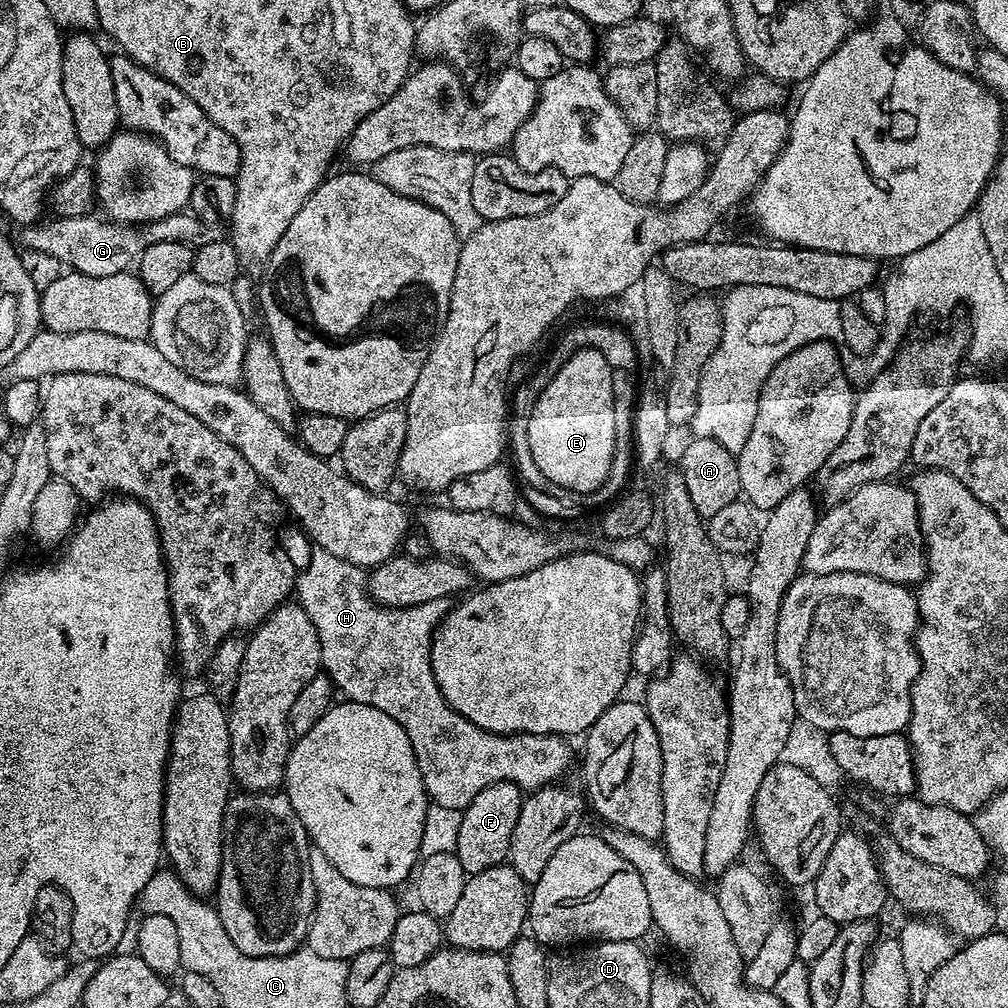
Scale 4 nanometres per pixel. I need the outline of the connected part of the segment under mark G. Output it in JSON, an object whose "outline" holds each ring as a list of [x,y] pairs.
{"outline":[[[188,210],[167,216],[165,220],[158,220],[155,224],[137,228],[121,226],[104,218],[99,220],[96,214],[51,219],[25,227],[23,247],[50,254],[58,258],[61,265],[67,266],[73,272],[90,274],[90,278],[106,278],[106,274],[129,271],[154,242],[182,242],[195,250],[206,246],[206,242],[222,240],[226,236],[224,224],[207,224]]]}

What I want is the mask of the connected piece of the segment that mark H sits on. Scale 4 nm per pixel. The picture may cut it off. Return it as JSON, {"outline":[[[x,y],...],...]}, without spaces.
{"outline":[[[316,548],[313,553],[312,565],[297,575],[294,596],[302,610],[310,614],[314,630],[318,630],[323,671],[339,691],[341,688],[348,695],[345,697],[351,703],[374,706],[382,710],[382,714],[390,714],[390,718],[394,718],[394,722],[406,730],[410,746],[414,746],[414,758],[431,803],[462,810],[494,782],[510,782],[522,790],[535,790],[559,781],[556,779],[572,764],[572,748],[568,745],[571,743],[565,737],[525,732],[503,736],[497,732],[487,732],[474,726],[474,722],[458,714],[458,710],[446,702],[432,669],[432,636],[436,627],[444,621],[444,615],[454,607],[451,599],[422,602],[409,608],[386,608],[368,595],[365,569],[342,558],[334,558],[334,554],[321,548]]]}

